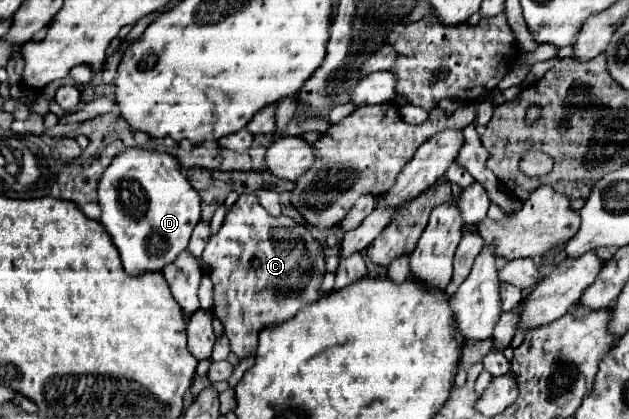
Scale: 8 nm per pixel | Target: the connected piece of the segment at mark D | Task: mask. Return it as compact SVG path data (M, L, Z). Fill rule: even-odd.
M135 147L125 149L105 169L99 183L99 205L103 209L101 223L119 249L123 269L129 275L163 271L163 267L173 263L173 259L177 259L177 255L187 247L191 231L201 219L201 199L197 191L187 183L185 171L179 167L177 159L167 153L155 153Z

